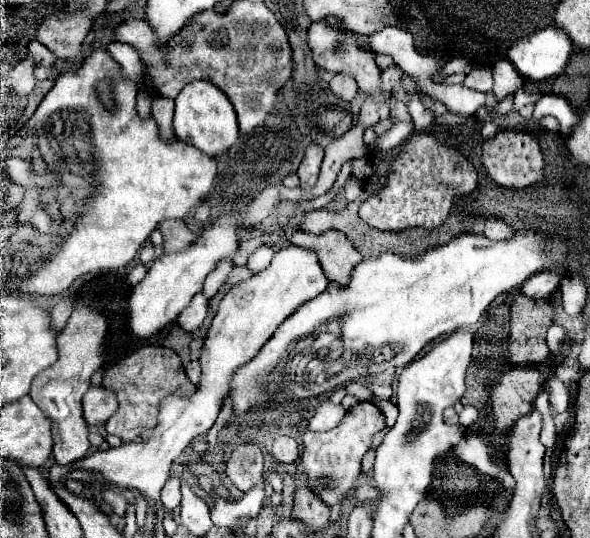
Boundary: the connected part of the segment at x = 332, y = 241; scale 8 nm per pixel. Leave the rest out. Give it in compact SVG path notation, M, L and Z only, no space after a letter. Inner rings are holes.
M325 231L321 235L309 235L303 239L305 243L299 245L305 245L317 253L327 279L347 287L355 265L363 259L347 235L341 231Z

